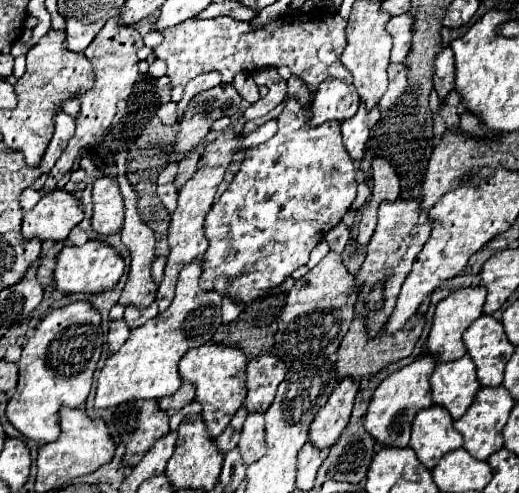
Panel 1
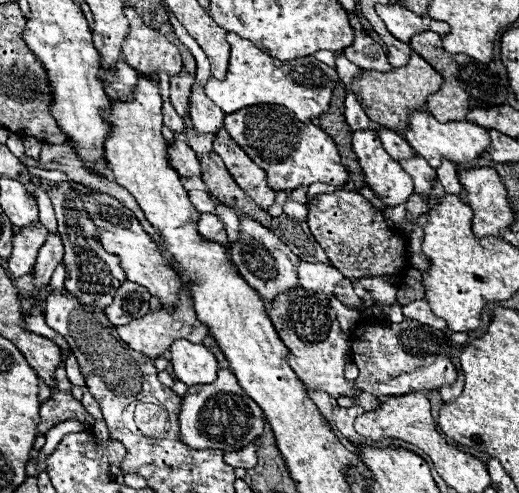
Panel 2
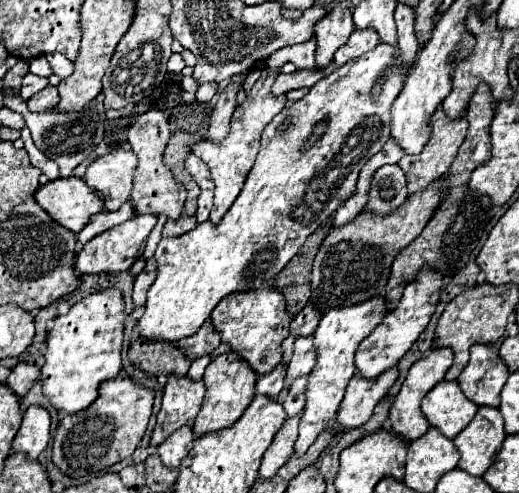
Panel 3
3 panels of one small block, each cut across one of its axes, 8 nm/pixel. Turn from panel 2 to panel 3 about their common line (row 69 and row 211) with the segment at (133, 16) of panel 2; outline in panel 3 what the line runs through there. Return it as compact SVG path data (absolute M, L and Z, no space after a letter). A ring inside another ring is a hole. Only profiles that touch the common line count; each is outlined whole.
M152 107L146 114L138 116L138 120L128 130L128 142L132 152L138 156L138 168L134 172L134 190L130 196L130 204L134 206L134 214L166 214L170 220L176 220L182 214L182 206L186 200L184 186L176 184L172 172L162 162L162 154L170 136L168 115L157 107Z

